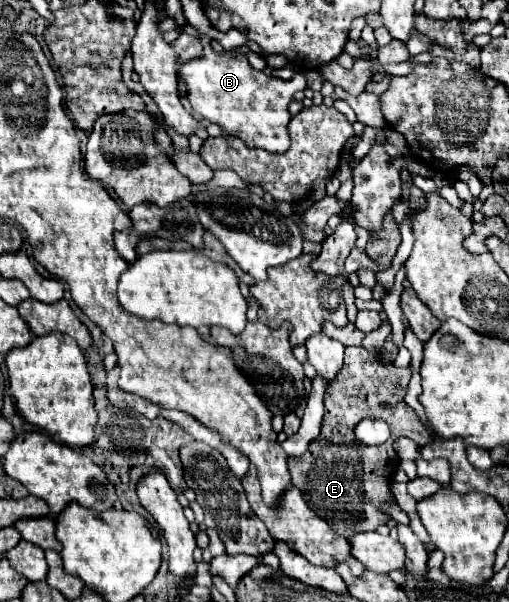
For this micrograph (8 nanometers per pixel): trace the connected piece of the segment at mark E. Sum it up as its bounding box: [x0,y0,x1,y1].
[288,347,432,537]

